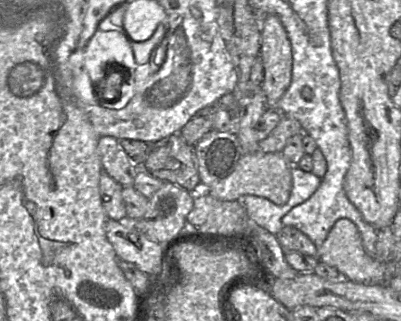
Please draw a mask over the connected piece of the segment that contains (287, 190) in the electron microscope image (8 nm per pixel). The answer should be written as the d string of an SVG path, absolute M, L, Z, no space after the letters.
M259 151L244 154L239 160L234 171L229 174L226 178L222 179L218 183L209 186L207 193L214 198L226 201L238 200L244 195L257 195L269 199L276 205L285 204L292 190L292 167L297 165L292 165L289 163L282 153L262 153Z

